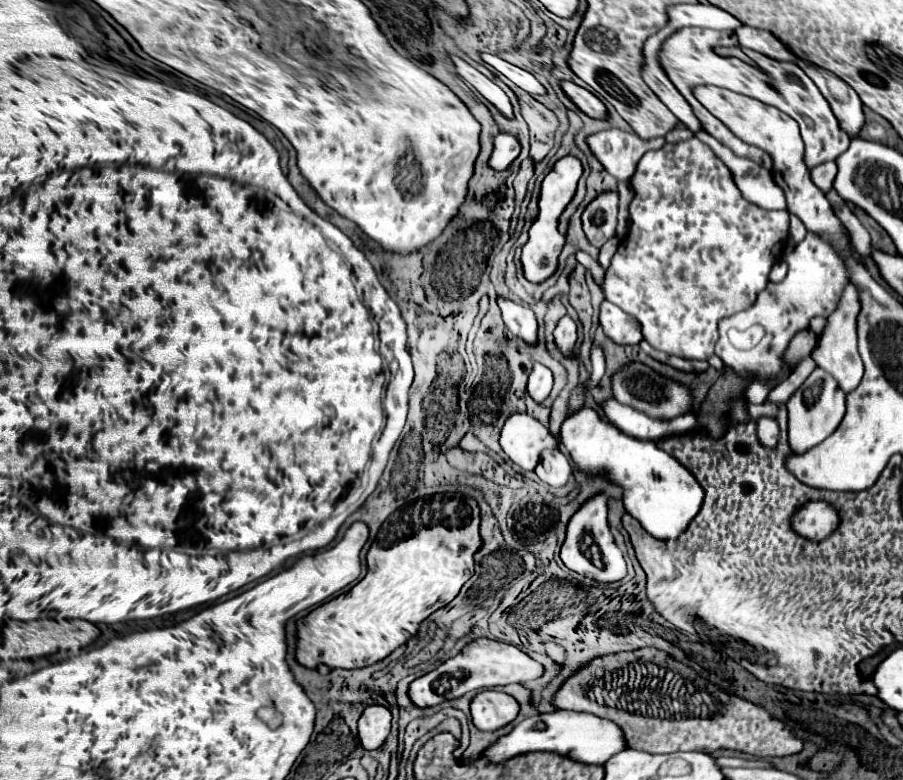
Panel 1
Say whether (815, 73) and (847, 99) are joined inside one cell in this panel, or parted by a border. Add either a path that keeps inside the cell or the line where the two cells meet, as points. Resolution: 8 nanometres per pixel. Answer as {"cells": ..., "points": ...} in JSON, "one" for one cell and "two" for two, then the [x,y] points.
{"cells":"one","points":[[826,75]]}

